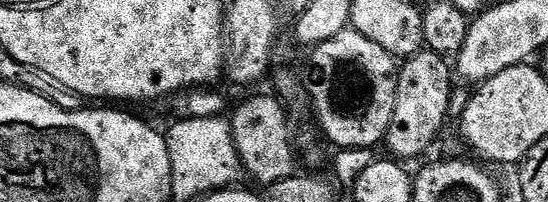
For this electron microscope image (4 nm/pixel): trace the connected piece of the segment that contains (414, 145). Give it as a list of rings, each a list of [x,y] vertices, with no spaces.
[[[422,49],[416,55],[408,56],[396,72],[397,92],[393,98],[393,115],[389,118],[387,144],[398,160],[413,159],[421,155],[433,143],[433,135],[441,131],[441,126],[450,118],[449,95],[451,67],[442,56],[434,51]]]

